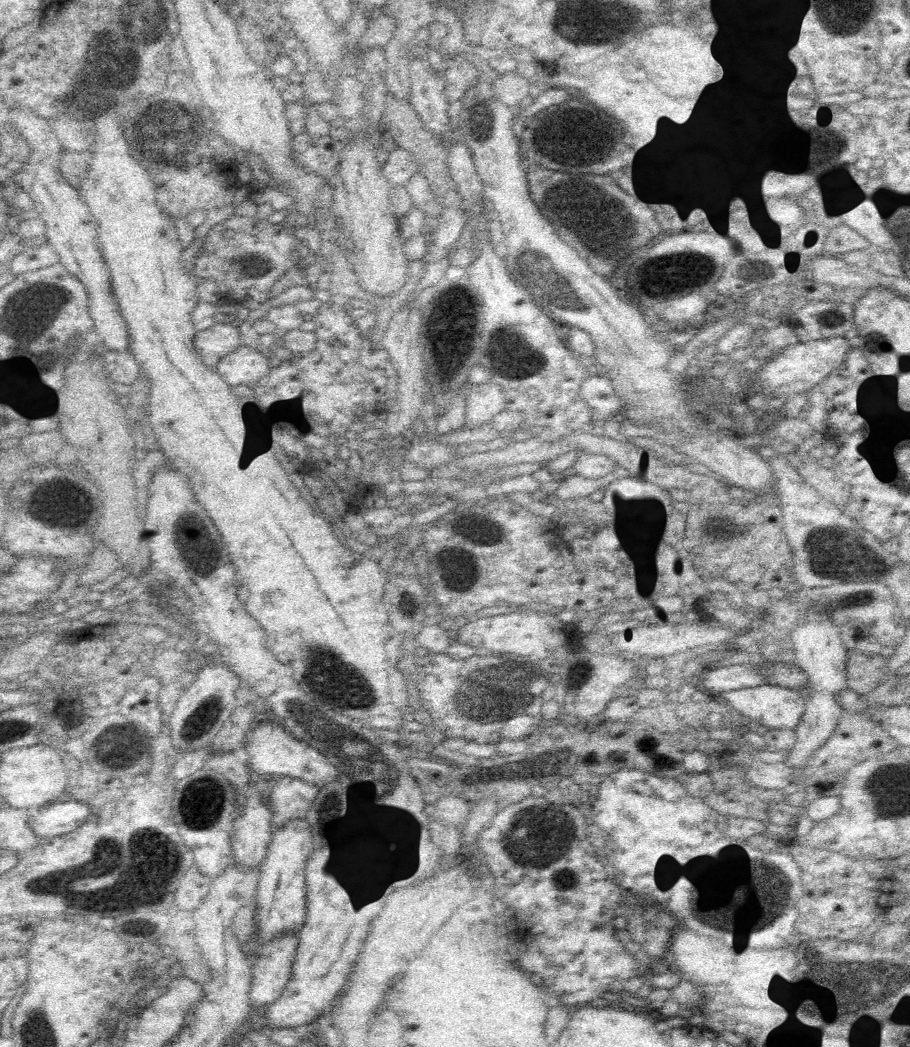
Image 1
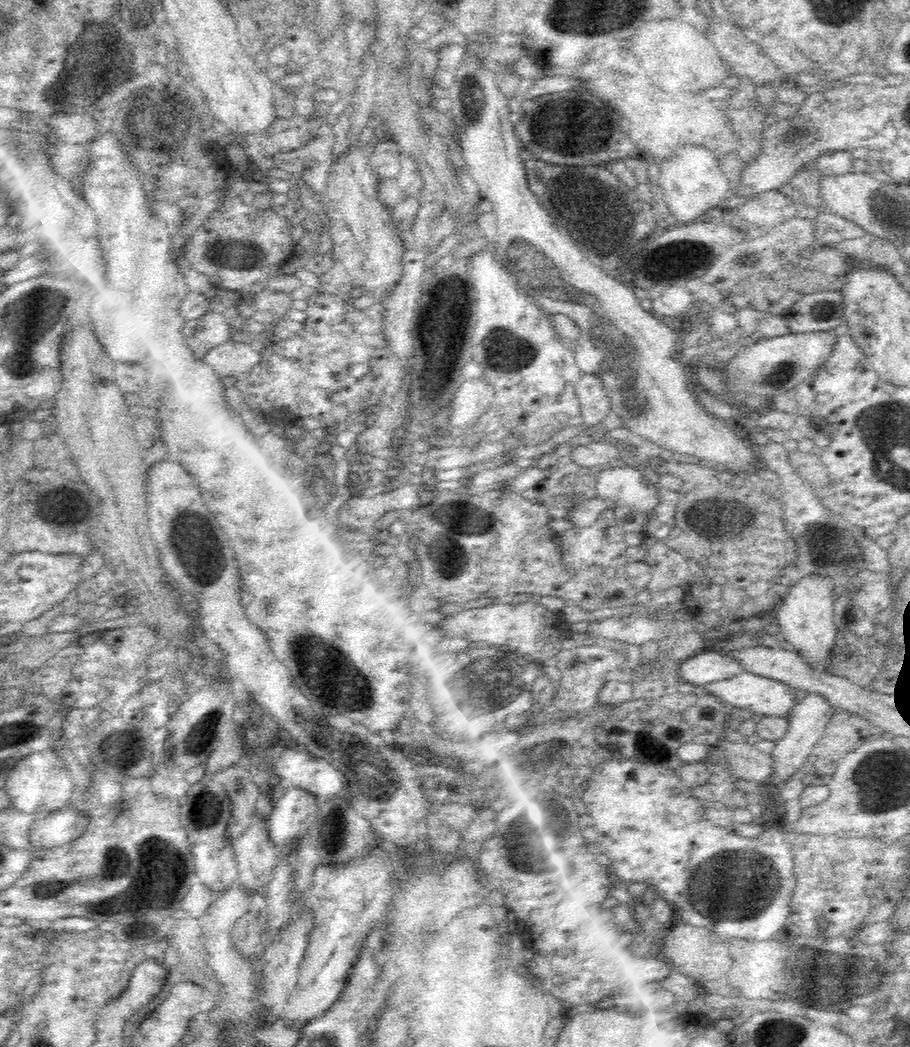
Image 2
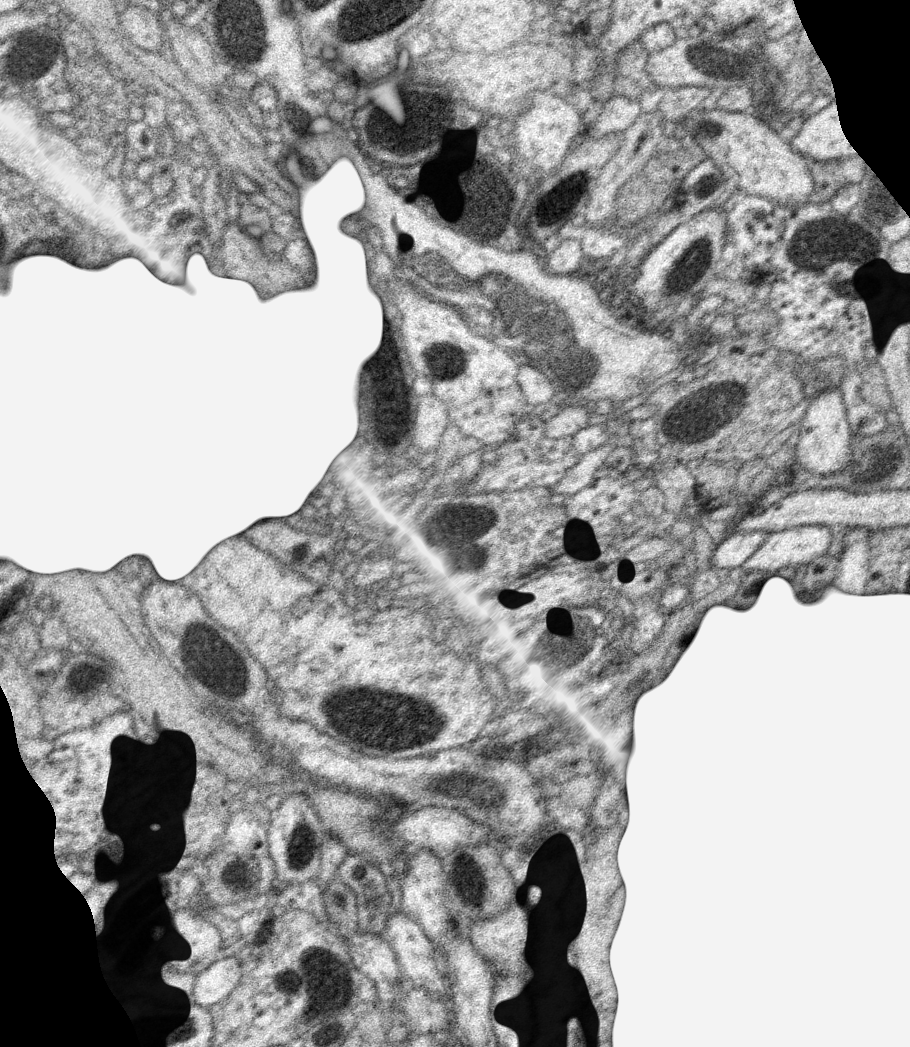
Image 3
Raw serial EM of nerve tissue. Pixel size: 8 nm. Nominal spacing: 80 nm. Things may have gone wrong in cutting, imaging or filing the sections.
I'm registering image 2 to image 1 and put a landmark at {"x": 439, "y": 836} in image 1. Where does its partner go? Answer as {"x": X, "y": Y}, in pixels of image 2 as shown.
{"x": 445, "y": 843}

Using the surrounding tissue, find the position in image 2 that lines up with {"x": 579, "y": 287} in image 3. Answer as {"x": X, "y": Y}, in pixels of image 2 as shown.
{"x": 668, "y": 334}

